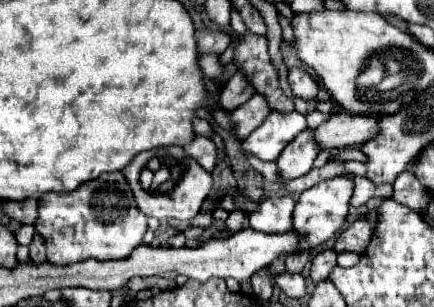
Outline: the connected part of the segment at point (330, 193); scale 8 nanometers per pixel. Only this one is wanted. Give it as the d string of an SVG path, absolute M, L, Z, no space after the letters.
M341 175L341 177L321 181L315 187L301 193L301 197L297 199L295 211L293 211L293 229L303 237L301 249L313 249L313 247L325 243L327 239L331 239L335 233L339 233L339 229L343 227L343 223L347 219L353 189L355 189L353 179Z

